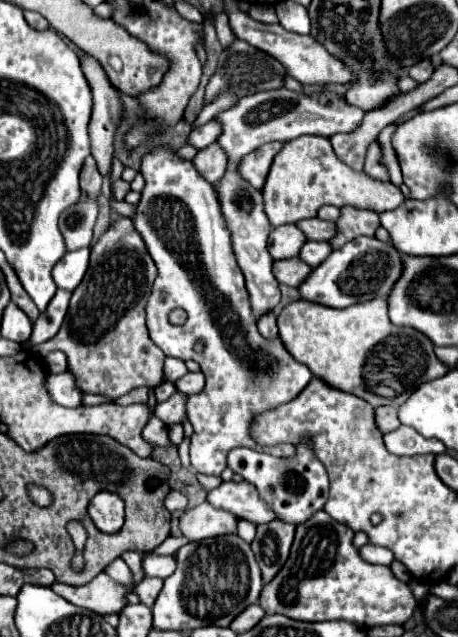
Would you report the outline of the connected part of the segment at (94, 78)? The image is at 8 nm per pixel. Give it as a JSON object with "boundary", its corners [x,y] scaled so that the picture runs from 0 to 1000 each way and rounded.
{"boundary":[[[183,88],[175,100],[205,151],[205,176],[192,198],[199,242],[218,272],[229,276],[242,270],[245,262],[247,221],[258,201],[262,157],[258,148],[245,141],[231,113],[201,88]]]}

